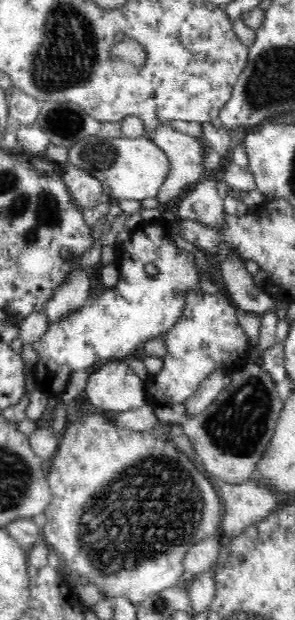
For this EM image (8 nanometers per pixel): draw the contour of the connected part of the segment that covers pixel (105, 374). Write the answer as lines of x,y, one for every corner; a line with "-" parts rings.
116,360
90,375
85,394
99,413
124,413
147,405
146,390
145,381

